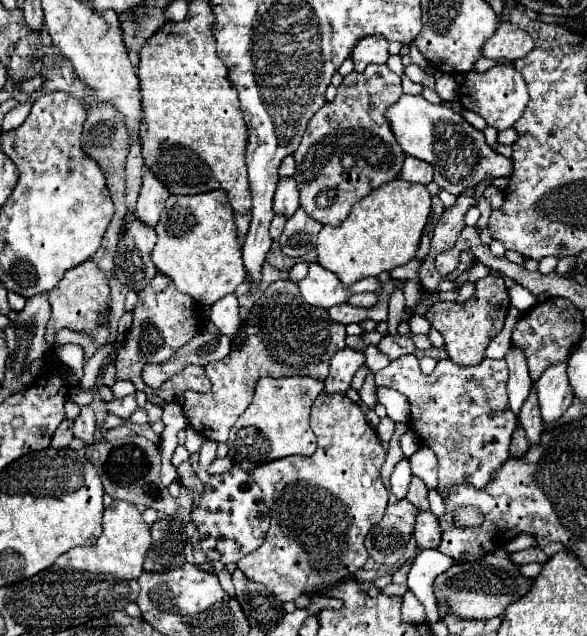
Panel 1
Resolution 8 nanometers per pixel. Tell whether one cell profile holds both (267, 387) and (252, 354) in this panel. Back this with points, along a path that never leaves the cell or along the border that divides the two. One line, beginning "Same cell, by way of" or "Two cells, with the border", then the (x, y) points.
Two cells, with the border (227, 443), (232, 426), (246, 411), (254, 397), (256, 382), (259, 382), (263, 377), (313, 376), (318, 380), (324, 381)

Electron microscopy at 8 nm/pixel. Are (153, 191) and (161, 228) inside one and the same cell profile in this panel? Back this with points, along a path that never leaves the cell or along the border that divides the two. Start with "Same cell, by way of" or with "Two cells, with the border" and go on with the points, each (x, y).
Two cells, with the border (155, 227), (156, 224), (159, 222), (163, 209), (165, 208), (166, 200), (171, 195)

